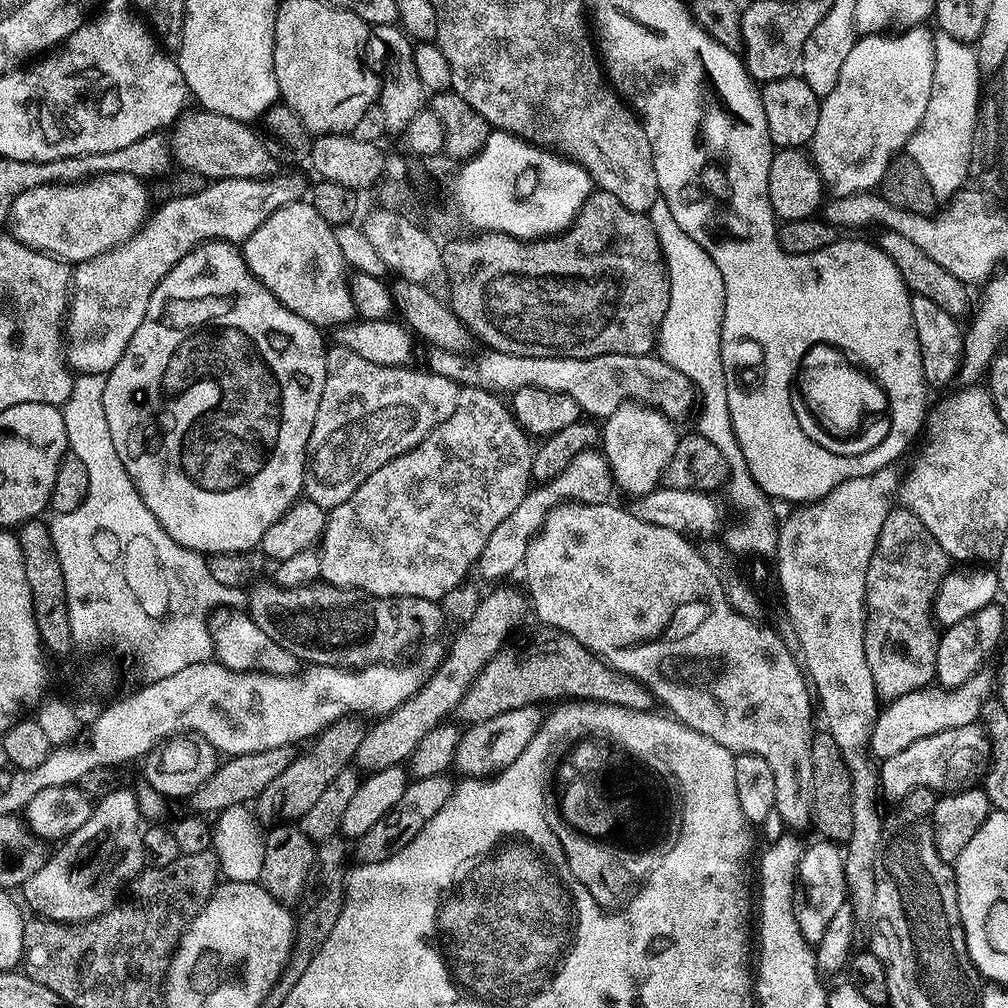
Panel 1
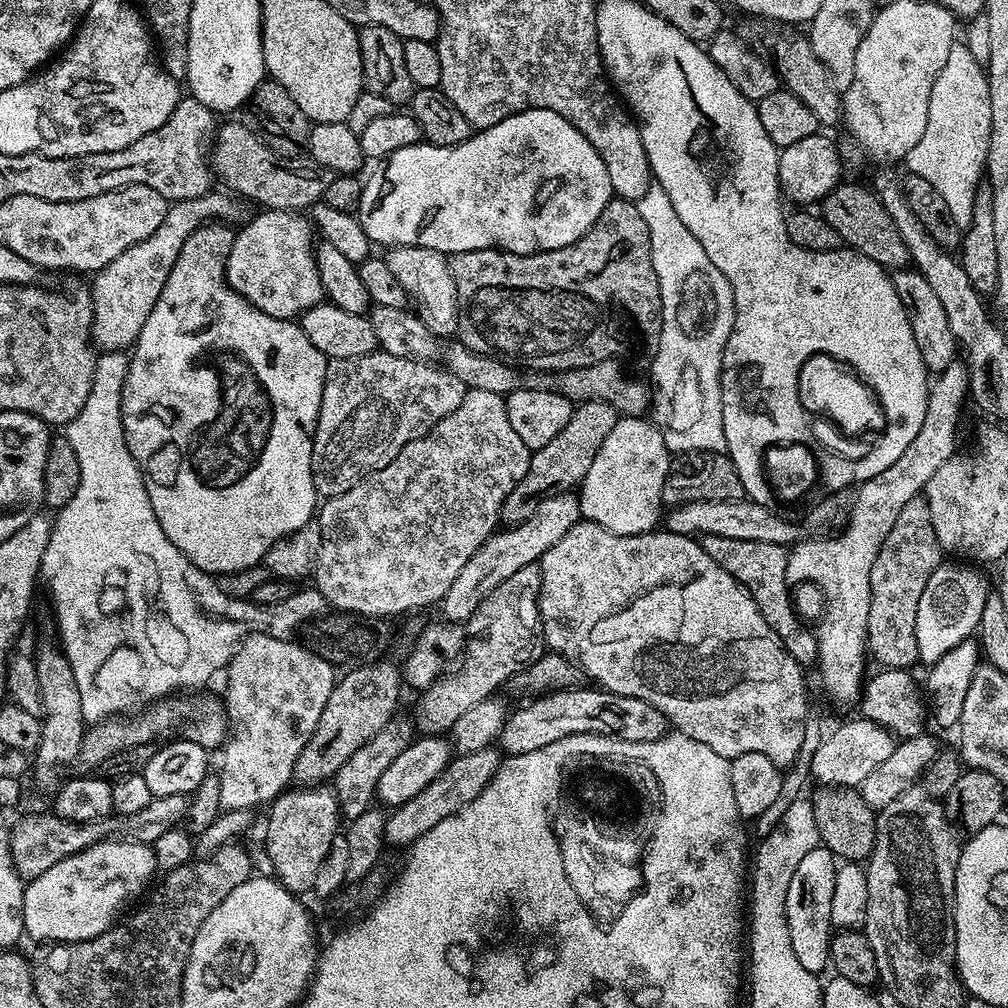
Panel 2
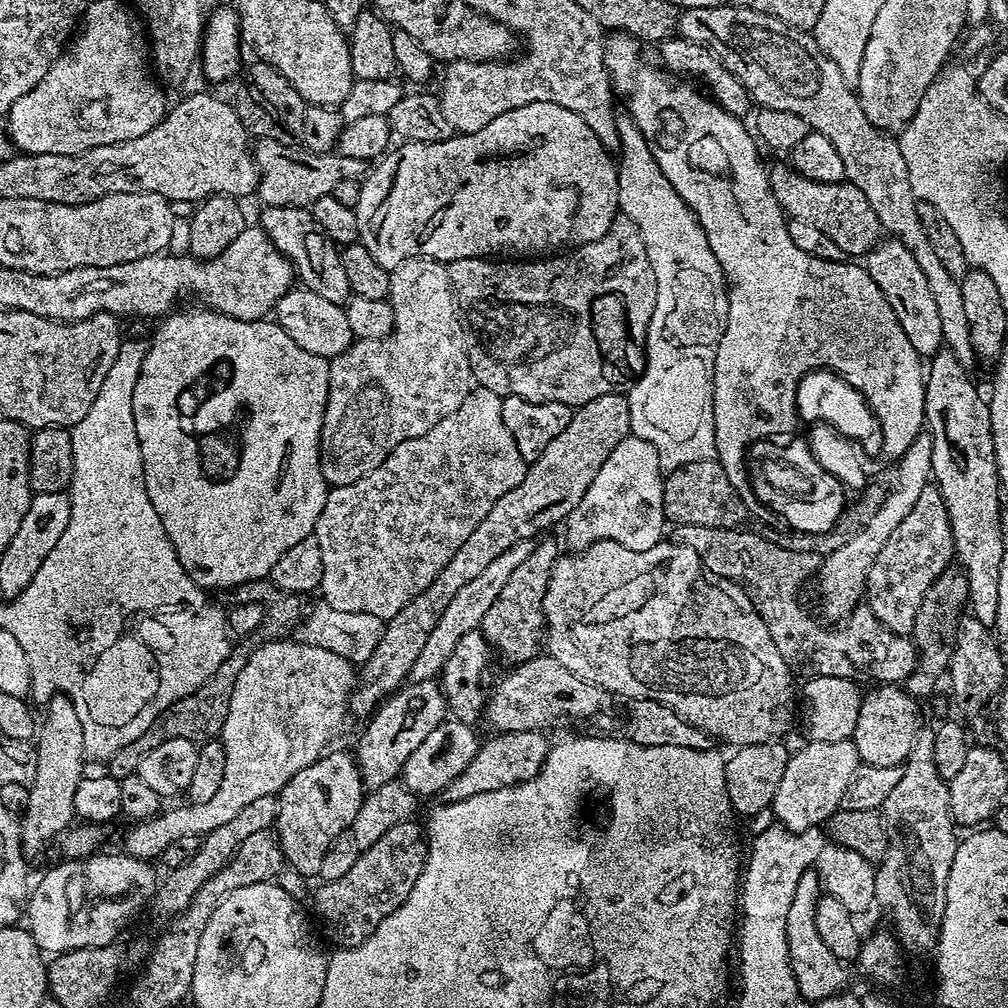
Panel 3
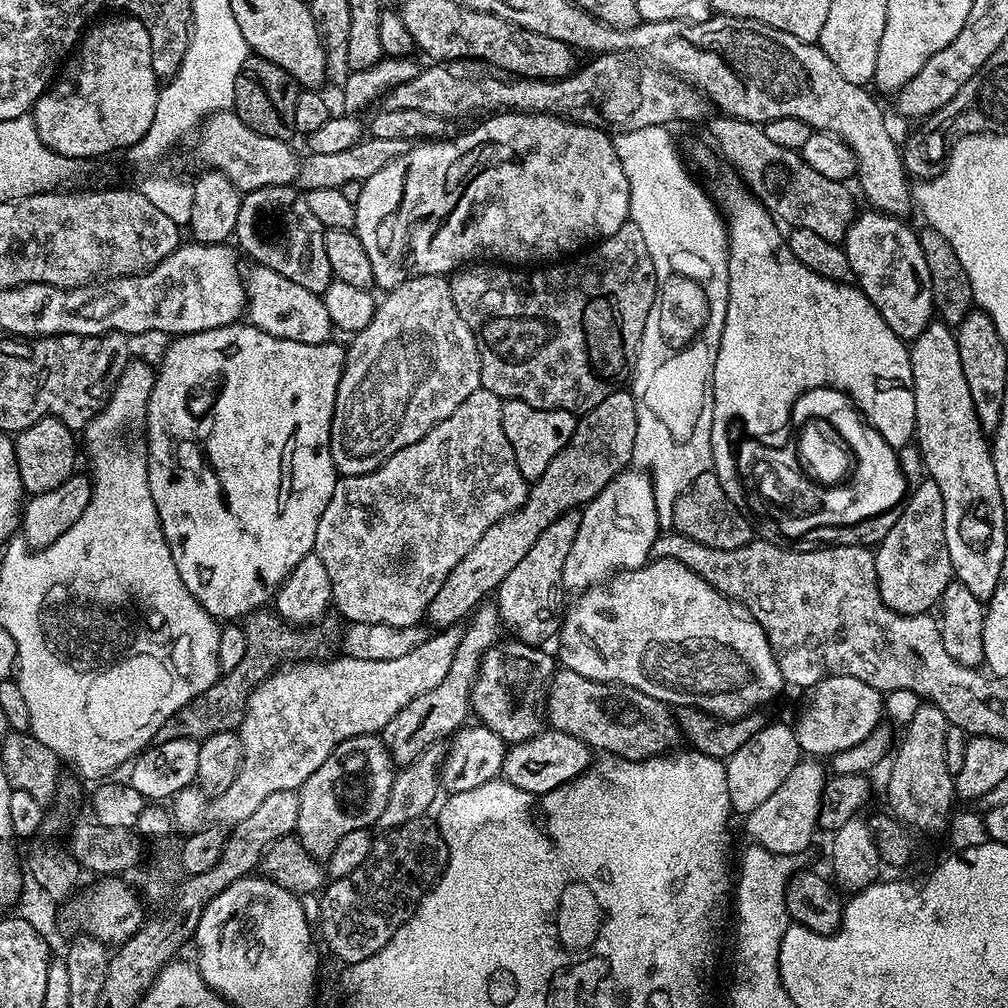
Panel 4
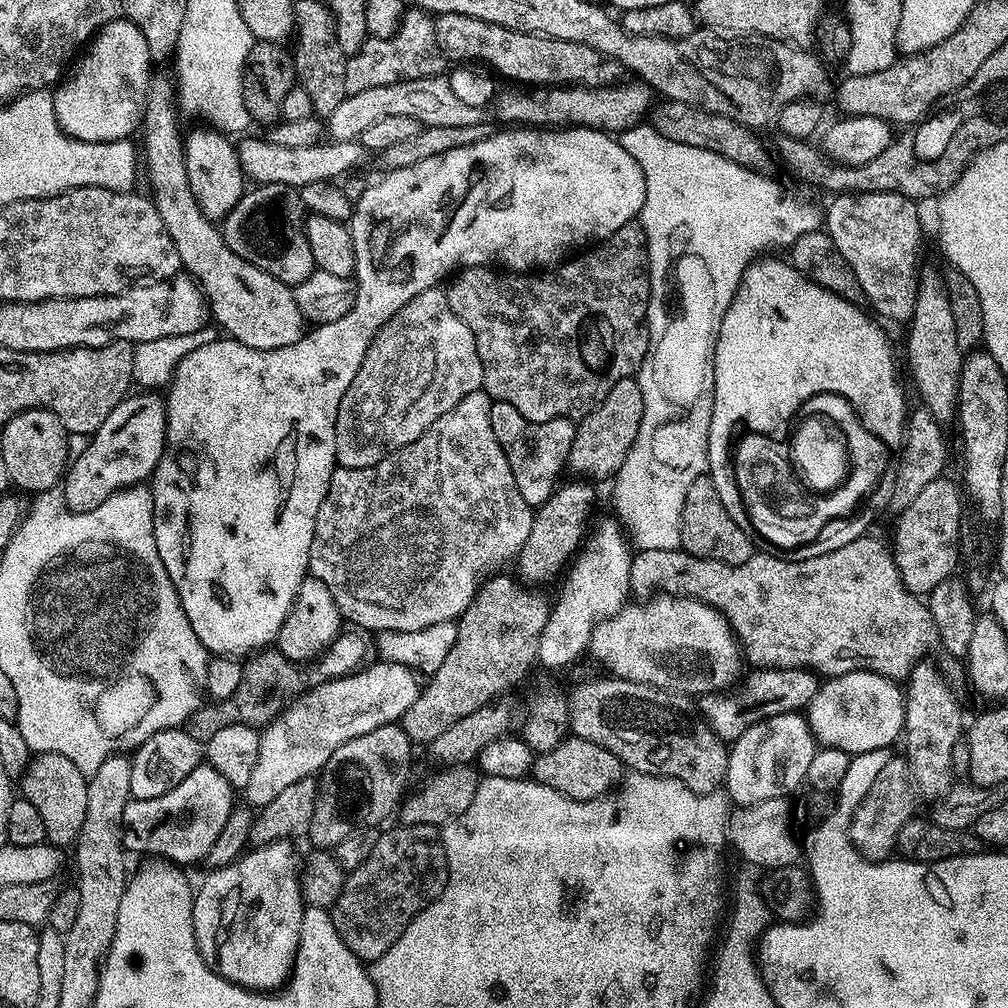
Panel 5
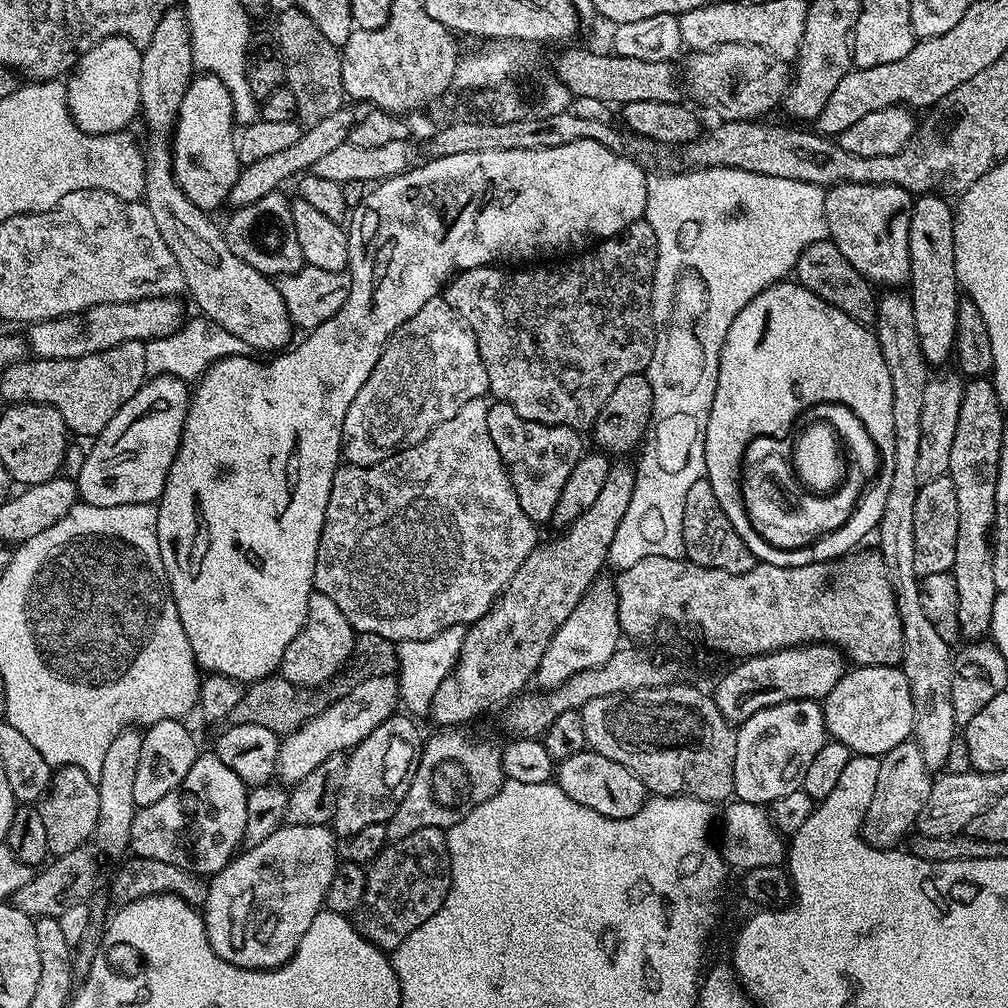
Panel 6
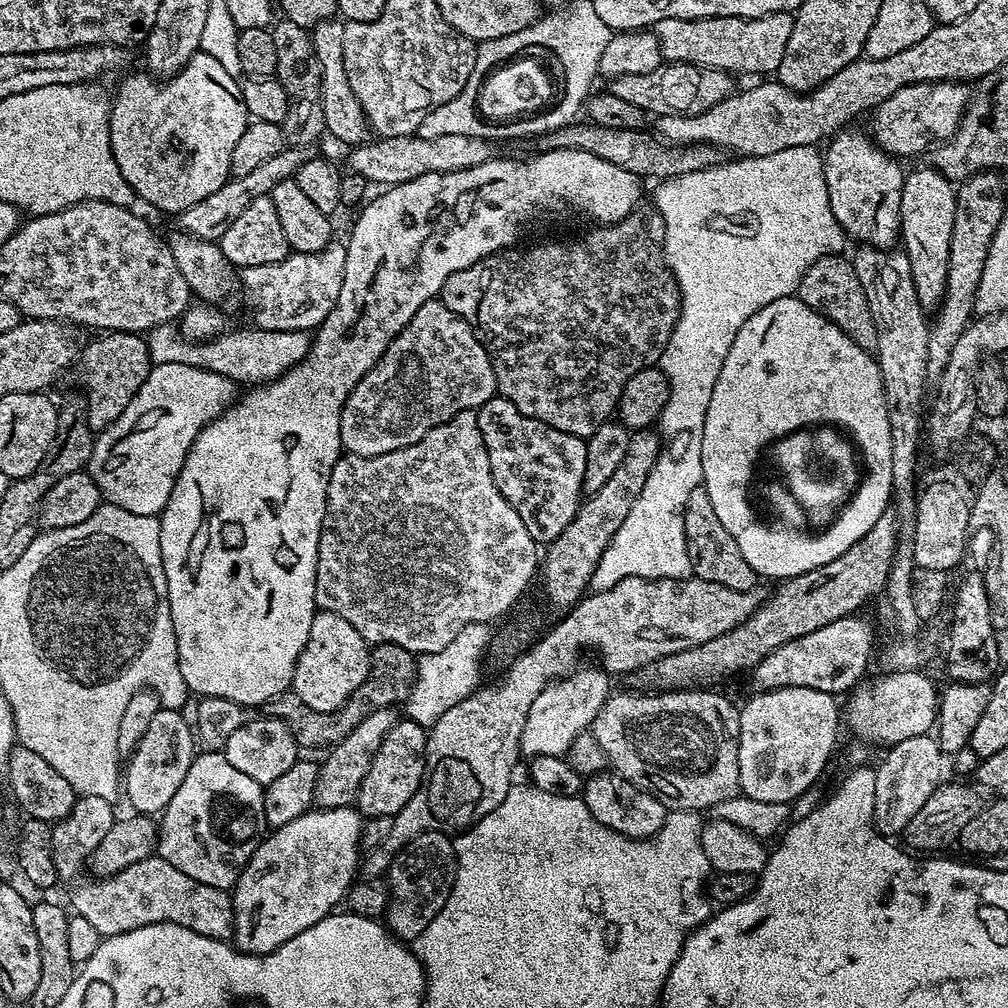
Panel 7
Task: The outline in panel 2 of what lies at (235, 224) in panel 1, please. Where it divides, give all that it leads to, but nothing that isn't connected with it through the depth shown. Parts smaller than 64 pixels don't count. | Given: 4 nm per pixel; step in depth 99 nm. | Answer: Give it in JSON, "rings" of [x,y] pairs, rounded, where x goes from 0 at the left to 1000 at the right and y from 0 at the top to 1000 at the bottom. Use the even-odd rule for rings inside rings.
{"rings":[[[212,188],[192,197],[174,199],[168,203],[165,216],[149,236],[122,249],[113,259],[99,267],[89,282],[91,292],[91,338],[100,348],[122,348],[134,342],[185,236],[207,220],[228,220],[236,212],[236,201],[227,191]]]}

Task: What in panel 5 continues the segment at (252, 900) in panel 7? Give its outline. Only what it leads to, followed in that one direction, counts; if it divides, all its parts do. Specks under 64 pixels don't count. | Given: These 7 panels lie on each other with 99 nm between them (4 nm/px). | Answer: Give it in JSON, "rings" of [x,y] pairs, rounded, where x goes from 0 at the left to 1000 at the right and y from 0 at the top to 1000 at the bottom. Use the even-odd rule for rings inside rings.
{"rings":[[[286,833],[261,837],[243,844],[222,861],[207,864],[206,870],[193,882],[190,890],[190,918],[194,940],[200,950],[221,972],[259,986],[269,985],[289,969],[298,938],[298,924],[302,910],[302,888],[298,885],[298,871],[294,849]]]}

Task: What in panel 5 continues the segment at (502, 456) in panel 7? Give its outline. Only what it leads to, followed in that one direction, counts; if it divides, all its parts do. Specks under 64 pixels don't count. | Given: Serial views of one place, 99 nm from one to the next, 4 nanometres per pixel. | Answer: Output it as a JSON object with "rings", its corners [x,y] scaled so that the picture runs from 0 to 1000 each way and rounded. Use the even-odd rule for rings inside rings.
{"rings":[[[489,397],[486,423],[490,423],[490,435],[494,435],[502,450],[502,458],[506,458],[510,478],[514,478],[514,490],[518,490],[518,494],[522,494],[522,498],[529,502],[541,500],[554,483],[552,475],[555,474],[556,467],[561,467],[571,421],[562,415],[550,415],[546,419],[526,419],[518,415],[518,411],[514,411],[514,407],[506,403],[506,399]]]}

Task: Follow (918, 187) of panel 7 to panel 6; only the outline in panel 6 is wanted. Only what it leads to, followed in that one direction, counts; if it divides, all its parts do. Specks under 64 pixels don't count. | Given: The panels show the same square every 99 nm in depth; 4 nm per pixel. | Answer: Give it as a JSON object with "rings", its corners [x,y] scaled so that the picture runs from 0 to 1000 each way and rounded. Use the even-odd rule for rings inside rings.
{"rings":[[[913,192],[908,195],[903,212],[903,272],[901,282],[907,304],[907,324],[911,329],[911,343],[915,345],[917,356],[922,362],[936,362],[939,353],[945,352],[948,343],[948,312],[954,296],[950,287],[948,276],[948,261],[946,260],[946,230],[944,220],[946,206],[943,201],[939,202],[938,195],[933,192]]]}

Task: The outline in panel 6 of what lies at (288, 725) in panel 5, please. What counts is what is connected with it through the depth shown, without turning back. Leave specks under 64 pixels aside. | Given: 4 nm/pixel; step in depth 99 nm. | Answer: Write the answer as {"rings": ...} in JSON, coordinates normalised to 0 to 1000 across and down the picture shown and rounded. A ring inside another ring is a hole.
{"rings":[[[392,670],[361,671],[358,676],[342,690],[335,691],[326,702],[321,702],[318,706],[316,703],[299,722],[279,733],[274,764],[283,779],[295,778],[304,772],[304,768],[308,768],[308,764],[312,764],[312,760],[319,760],[323,752],[336,750],[352,742],[359,736],[359,732],[366,730],[394,705],[399,688]]]}

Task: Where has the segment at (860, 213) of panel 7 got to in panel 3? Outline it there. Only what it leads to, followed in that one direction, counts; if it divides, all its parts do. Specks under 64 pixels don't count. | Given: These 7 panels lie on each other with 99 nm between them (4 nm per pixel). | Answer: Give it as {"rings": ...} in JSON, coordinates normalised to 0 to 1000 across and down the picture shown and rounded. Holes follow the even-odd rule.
{"rings":[[[881,236],[861,251],[859,265],[863,276],[871,280],[871,288],[875,288],[879,300],[883,300],[895,328],[899,330],[899,335],[903,335],[903,343],[907,343],[914,355],[928,353],[938,344],[935,318],[927,301],[927,292],[923,292],[923,280],[919,280],[919,272],[915,272],[911,260],[907,260],[907,252],[899,248],[893,238]]]}

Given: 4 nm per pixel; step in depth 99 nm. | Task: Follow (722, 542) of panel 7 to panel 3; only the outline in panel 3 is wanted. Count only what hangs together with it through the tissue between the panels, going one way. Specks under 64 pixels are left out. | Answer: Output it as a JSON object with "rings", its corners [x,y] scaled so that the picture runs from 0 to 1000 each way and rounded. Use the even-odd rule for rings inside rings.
{"rings":[[[711,455],[685,458],[659,472],[659,514],[668,521],[734,524],[742,512],[741,502],[740,496],[732,494],[732,486],[724,482],[724,474],[720,474],[720,466]]]}

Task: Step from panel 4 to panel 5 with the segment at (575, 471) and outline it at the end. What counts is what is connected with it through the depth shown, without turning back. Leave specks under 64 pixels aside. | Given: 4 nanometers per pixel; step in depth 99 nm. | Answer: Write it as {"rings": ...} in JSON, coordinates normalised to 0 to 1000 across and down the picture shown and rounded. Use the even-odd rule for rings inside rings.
{"rings":[[[624,375],[610,381],[594,403],[571,421],[563,463],[575,471],[572,473],[587,478],[599,476],[602,472],[603,475],[610,473],[617,458],[621,458],[621,450],[625,450],[625,442],[629,442],[629,435],[633,435],[633,423],[638,410],[634,376]]]}

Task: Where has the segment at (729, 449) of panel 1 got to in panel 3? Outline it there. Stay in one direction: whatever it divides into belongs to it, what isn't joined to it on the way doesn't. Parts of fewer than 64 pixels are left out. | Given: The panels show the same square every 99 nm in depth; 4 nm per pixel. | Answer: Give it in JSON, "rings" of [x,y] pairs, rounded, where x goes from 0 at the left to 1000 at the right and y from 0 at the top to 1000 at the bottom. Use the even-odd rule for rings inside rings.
{"rings":[[[623,121],[615,129],[613,159],[614,209],[624,214],[635,226],[641,252],[651,277],[651,303],[643,324],[643,340],[639,370],[622,386],[623,410],[626,432],[645,438],[653,446],[653,454],[660,465],[676,464],[685,458],[710,455],[708,435],[708,359],[712,351],[712,339],[722,318],[722,284],[708,256],[708,248],[690,219],[690,213],[677,200],[673,188],[665,183],[655,163],[647,155],[639,132]]]}

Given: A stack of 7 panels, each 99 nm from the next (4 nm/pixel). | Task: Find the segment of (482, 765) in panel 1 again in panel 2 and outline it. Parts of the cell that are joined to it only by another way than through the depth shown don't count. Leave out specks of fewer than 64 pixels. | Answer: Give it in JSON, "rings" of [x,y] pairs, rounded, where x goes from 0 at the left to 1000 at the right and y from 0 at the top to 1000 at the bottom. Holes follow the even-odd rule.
{"rings":[[[594,681],[579,683],[557,683],[533,689],[521,702],[507,707],[500,723],[496,725],[495,741],[505,751],[526,750],[530,744],[538,744],[538,740],[546,740],[546,736],[554,736],[554,732],[565,732],[569,728],[589,728],[605,730],[621,736],[649,736],[662,730],[665,725],[663,713],[645,696],[637,696],[637,692],[629,692],[621,688],[600,687]]]}

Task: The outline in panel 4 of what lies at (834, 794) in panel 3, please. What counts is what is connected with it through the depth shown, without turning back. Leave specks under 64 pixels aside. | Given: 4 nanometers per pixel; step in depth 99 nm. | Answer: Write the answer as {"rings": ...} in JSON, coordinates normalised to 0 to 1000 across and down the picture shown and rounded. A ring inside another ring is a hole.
{"rings":[[[806,752],[795,753],[793,758],[784,764],[784,772],[752,800],[752,804],[741,807],[742,829],[747,838],[758,840],[772,848],[790,848],[800,846],[806,837],[806,828],[811,828],[813,815],[813,797],[817,791],[817,770],[816,757]]]}

